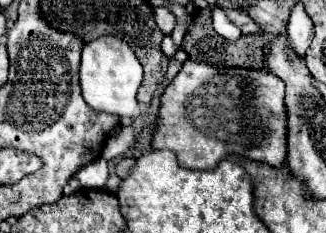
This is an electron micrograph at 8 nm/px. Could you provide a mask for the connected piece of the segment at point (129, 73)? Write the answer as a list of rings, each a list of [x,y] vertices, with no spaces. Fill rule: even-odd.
[[[111,35],[93,39],[83,45],[83,55],[81,55],[81,91],[87,101],[95,111],[107,111],[119,117],[139,117],[141,107],[137,103],[137,89],[143,79],[143,67],[139,59],[135,57],[133,49]]]

